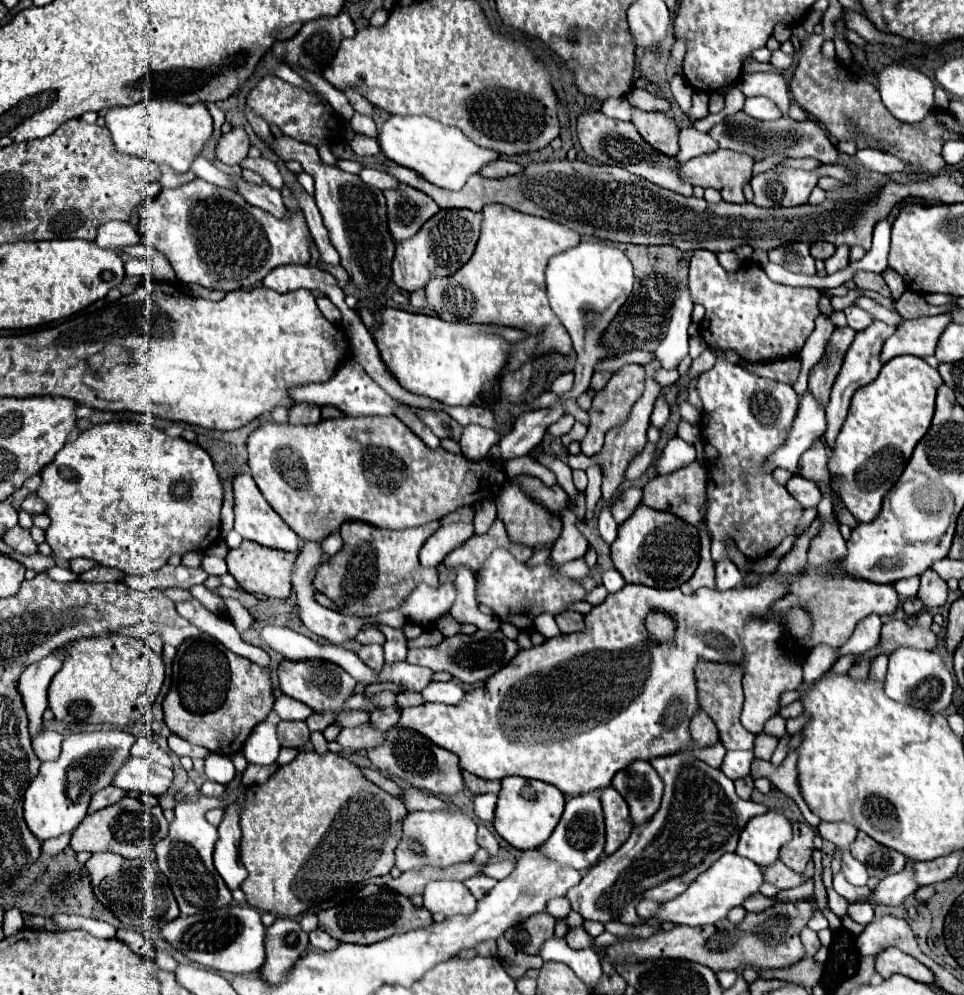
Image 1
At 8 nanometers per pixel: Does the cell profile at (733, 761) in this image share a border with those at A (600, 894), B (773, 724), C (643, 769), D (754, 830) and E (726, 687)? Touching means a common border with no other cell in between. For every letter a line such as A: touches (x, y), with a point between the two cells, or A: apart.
A: touches (726, 775)
B: apart
C: apart
D: apart
E: touches (740, 749)

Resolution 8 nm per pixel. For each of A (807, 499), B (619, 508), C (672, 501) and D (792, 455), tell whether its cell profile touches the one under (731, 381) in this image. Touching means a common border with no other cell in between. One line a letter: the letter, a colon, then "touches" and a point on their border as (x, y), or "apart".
A: touches (794, 497)
B: apart
C: touches (706, 493)
D: touches (781, 442)

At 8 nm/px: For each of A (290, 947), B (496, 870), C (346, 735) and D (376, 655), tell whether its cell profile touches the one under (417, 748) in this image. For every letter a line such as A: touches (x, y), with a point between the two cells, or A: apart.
A: apart
B: apart
C: touches (378, 744)
D: apart

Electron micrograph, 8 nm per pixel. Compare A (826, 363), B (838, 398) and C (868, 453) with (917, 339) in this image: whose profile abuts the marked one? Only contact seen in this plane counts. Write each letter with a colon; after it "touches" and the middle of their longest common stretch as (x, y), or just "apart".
A: apart
B: touches (884, 343)
C: touches (903, 354)

